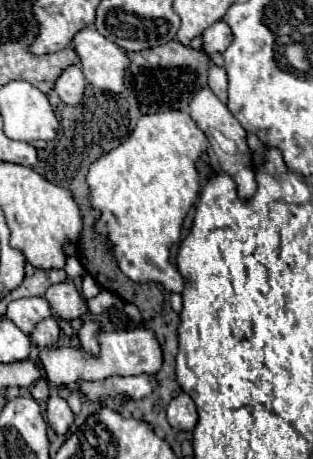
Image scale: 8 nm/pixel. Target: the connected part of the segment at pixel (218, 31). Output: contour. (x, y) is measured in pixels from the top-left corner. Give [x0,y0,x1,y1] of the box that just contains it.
[202,20,232,58]

